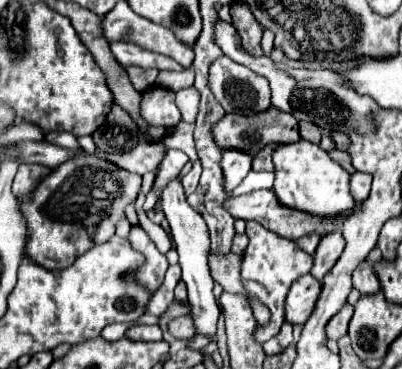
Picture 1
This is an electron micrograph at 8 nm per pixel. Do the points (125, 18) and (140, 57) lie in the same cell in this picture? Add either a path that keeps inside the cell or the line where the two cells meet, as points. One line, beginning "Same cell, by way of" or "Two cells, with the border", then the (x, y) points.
Two cells, with the border (109, 41), (125, 41), (137, 44), (137, 46), (145, 48), (145, 50), (172, 58), (182, 66), (182, 69)

